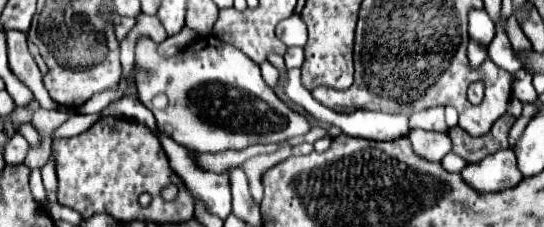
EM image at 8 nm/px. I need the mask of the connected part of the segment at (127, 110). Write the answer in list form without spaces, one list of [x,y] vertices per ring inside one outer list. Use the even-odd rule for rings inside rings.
[[[123,97],[121,101],[111,103],[111,105],[103,111],[103,115],[117,115],[117,117],[131,117],[131,115],[133,115],[137,121],[145,123],[149,129],[157,129],[155,119],[153,119],[153,113],[147,111],[147,109],[143,107],[143,103],[137,101],[135,97]]]

